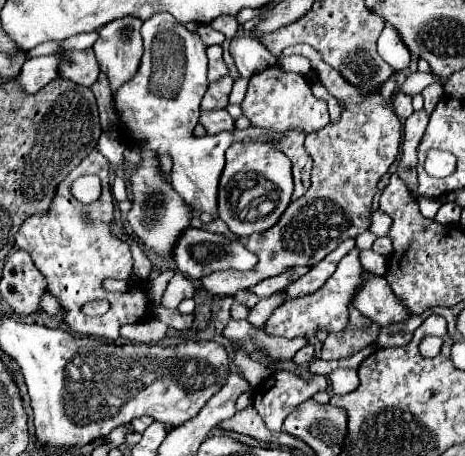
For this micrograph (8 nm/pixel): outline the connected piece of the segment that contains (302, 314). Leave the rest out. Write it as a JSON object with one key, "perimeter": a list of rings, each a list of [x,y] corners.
{"perimeter":[[[354,248],[350,254],[346,254],[340,260],[338,270],[330,276],[330,280],[312,296],[288,300],[286,304],[278,306],[274,310],[274,314],[268,318],[264,330],[266,332],[278,332],[278,336],[284,336],[284,338],[302,336],[308,340],[310,338],[314,340],[318,328],[328,328],[328,332],[342,332],[348,324],[348,302],[352,302],[352,298],[358,290],[358,284],[362,282],[362,266],[360,266],[358,254],[360,254],[358,248]]]}

